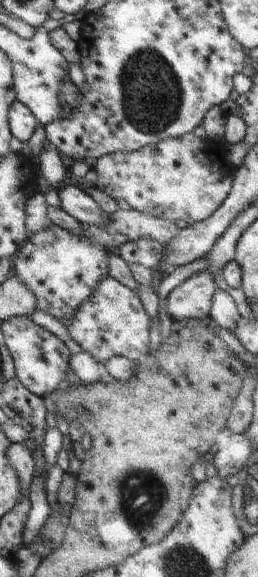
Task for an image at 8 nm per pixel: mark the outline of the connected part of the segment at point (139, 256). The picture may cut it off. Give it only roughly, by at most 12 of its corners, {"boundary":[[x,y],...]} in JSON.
{"boundary":[[142,237],[118,247],[126,263],[154,271],[162,243]]}

